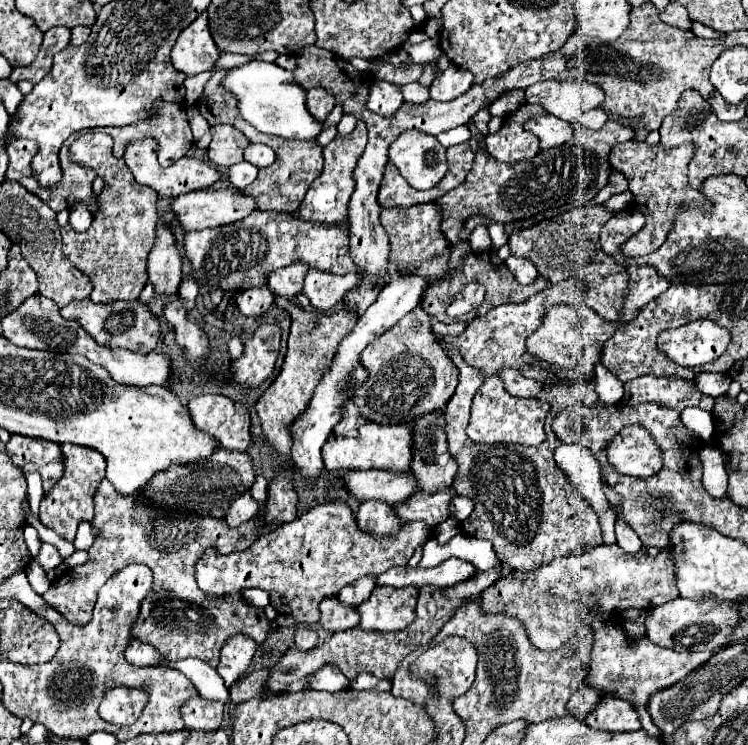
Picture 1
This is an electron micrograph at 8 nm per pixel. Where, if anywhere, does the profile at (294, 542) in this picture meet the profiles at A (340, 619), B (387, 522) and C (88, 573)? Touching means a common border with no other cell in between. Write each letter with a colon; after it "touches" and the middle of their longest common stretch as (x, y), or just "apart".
A: touches (321, 603)
B: touches (370, 534)
C: touches (221, 555)

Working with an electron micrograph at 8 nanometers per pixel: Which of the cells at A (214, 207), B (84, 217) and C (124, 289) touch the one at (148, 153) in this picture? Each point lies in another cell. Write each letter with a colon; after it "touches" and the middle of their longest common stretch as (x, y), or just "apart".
A: touches (194, 190)
B: apart
C: touches (136, 180)

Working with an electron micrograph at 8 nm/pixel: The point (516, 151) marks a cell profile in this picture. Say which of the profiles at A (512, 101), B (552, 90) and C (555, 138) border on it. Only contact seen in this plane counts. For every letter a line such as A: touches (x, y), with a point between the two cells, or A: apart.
A: touches (514, 110)
B: touches (539, 104)
C: touches (531, 131)

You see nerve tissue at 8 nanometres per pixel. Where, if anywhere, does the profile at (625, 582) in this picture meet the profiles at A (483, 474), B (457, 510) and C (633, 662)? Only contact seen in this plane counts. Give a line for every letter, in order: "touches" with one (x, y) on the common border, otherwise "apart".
A: touches (556, 557)
B: apart
C: touches (610, 619)

